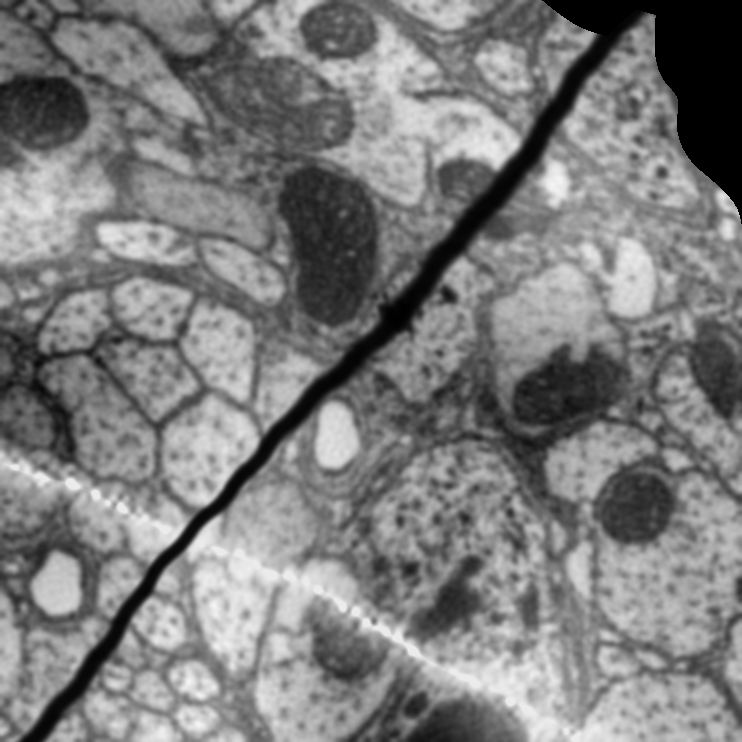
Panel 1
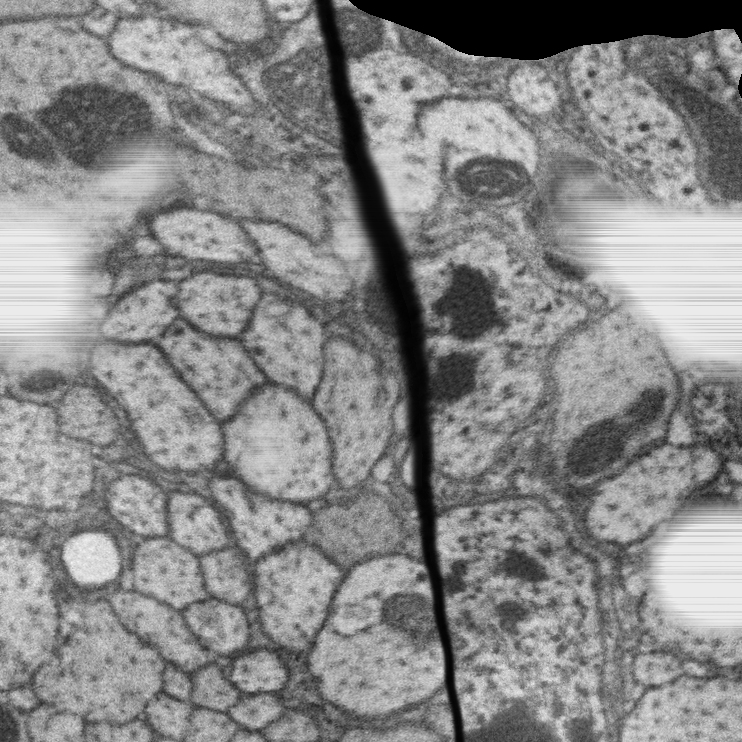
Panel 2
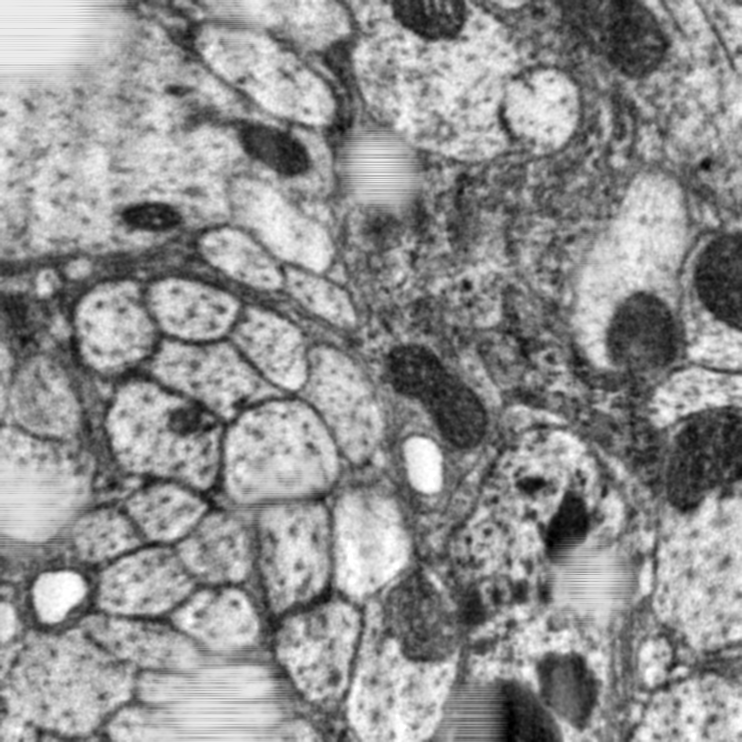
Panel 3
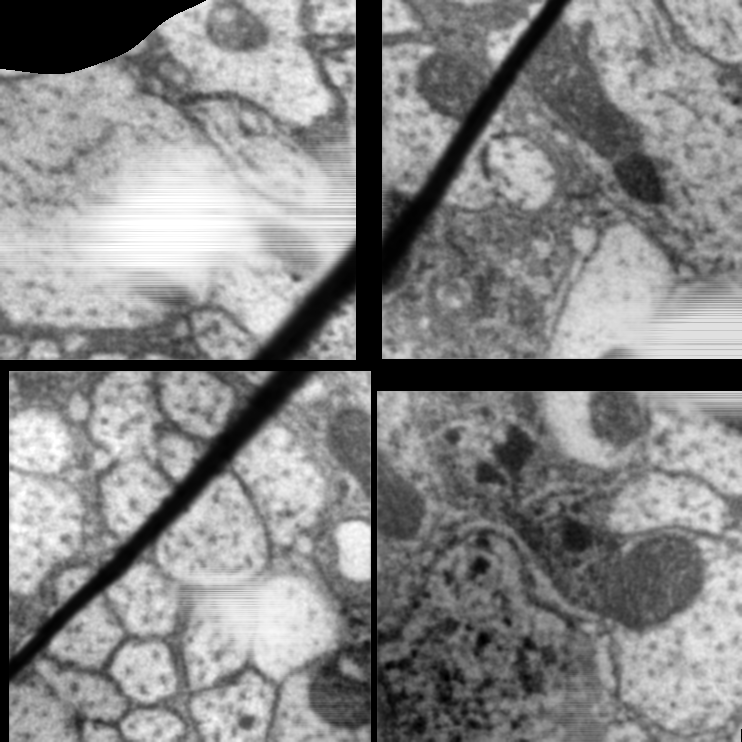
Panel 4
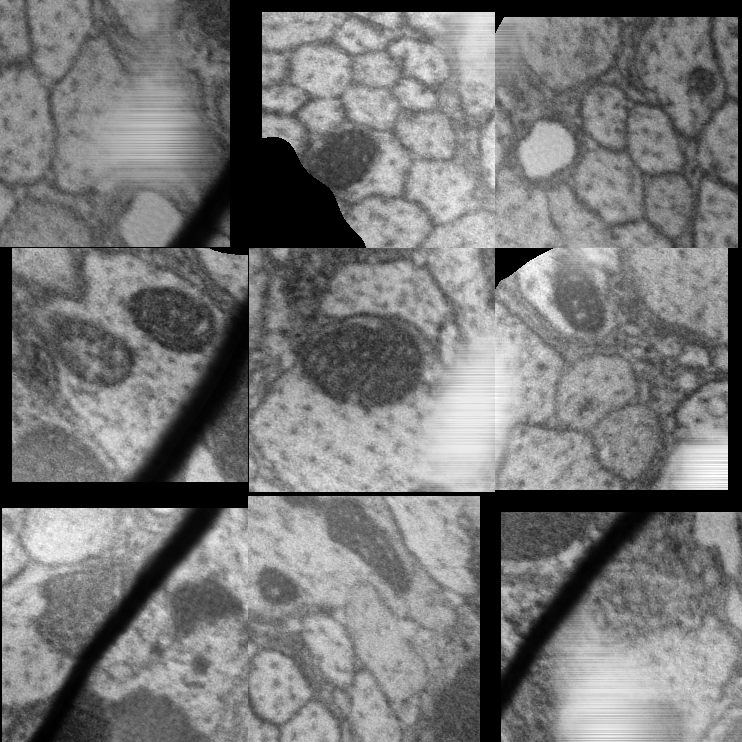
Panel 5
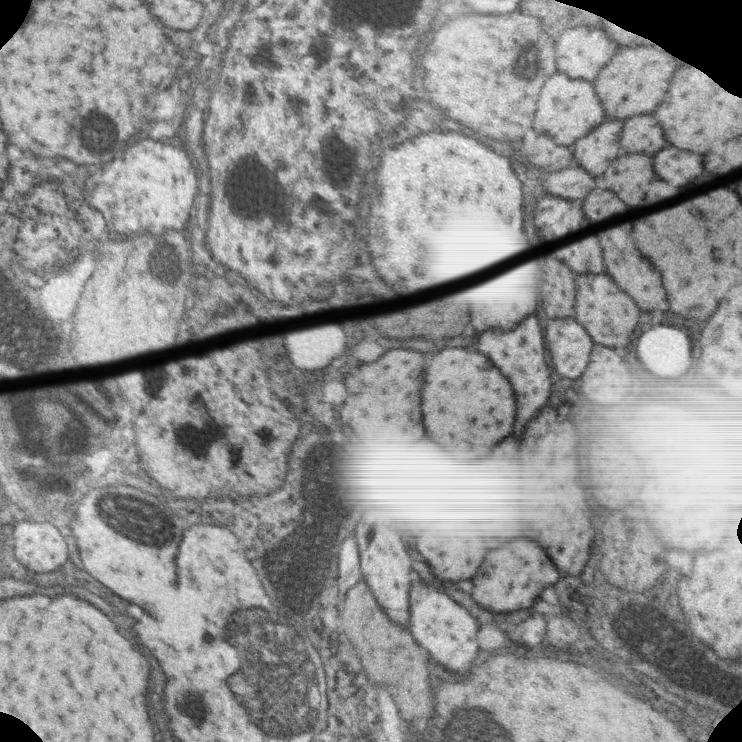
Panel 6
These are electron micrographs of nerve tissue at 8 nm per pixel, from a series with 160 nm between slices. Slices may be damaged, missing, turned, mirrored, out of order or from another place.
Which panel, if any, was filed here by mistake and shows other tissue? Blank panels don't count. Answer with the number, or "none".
none

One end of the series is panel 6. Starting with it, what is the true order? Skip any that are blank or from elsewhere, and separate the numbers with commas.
6, 2, 1, 5, 3, 4

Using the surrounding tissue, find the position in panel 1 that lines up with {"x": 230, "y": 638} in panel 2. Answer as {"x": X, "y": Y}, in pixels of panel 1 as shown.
{"x": 170, "y": 631}

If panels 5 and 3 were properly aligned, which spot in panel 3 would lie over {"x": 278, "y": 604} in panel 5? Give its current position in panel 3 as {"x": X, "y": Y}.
{"x": 138, "y": 223}

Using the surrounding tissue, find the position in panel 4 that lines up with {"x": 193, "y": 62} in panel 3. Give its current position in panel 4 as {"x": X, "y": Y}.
{"x": 157, "y": 118}

